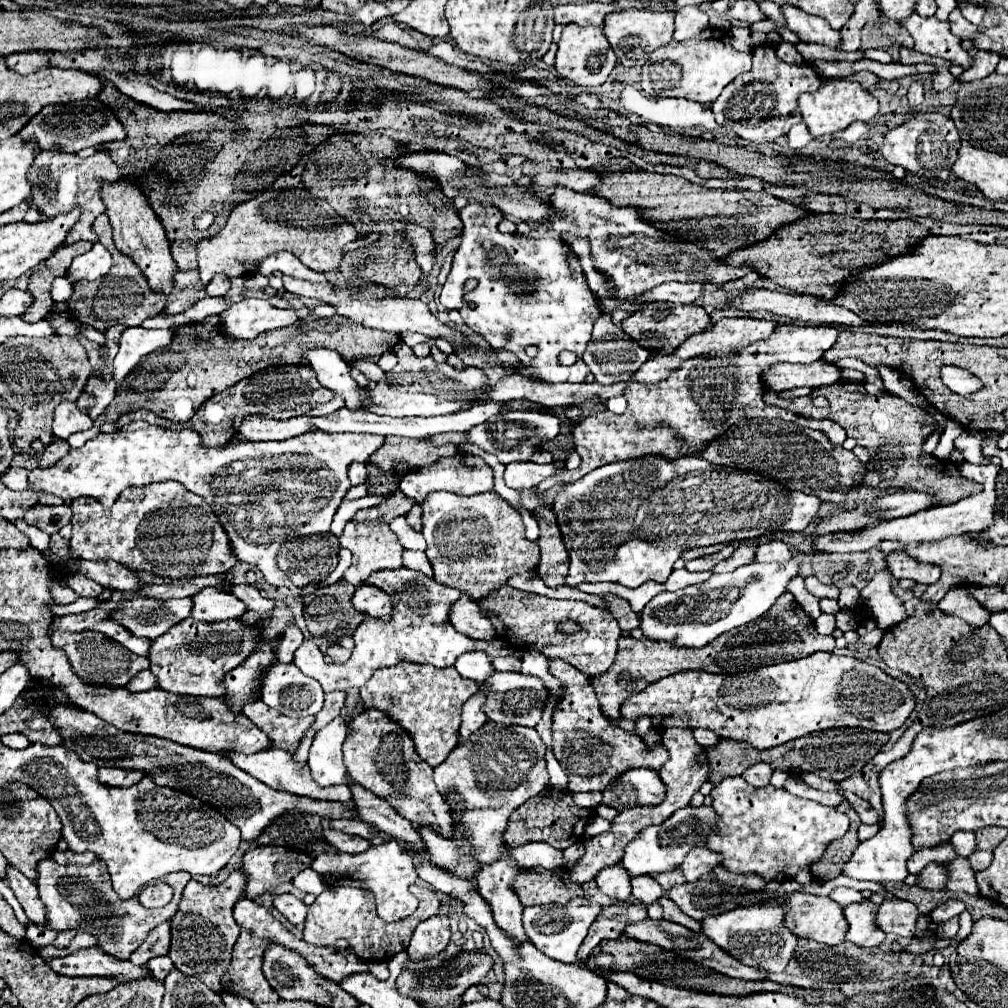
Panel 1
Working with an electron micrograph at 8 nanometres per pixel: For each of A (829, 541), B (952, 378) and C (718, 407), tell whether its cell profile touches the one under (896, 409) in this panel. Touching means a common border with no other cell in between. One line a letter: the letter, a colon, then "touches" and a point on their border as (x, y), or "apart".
A: touches (967, 495)
B: apart
C: touches (803, 415)

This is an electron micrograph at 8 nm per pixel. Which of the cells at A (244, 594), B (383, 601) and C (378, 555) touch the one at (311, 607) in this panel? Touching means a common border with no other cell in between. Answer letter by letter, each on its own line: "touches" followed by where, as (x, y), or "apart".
A: apart
B: touches (354, 606)
C: touches (348, 582)

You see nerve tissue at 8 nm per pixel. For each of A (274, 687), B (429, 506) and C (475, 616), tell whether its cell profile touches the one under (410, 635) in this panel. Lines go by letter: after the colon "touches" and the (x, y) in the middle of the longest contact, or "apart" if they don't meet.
A: touches (309, 676)
B: touches (446, 585)
C: touches (459, 631)

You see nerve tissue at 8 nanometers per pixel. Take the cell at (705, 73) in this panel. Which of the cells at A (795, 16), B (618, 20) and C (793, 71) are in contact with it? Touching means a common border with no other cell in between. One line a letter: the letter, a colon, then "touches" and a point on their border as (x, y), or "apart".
A: apart
B: touches (656, 49)
C: touches (734, 79)

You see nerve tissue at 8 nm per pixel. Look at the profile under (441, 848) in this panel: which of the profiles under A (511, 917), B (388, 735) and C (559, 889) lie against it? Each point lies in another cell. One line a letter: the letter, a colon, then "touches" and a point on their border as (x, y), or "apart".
A: touches (494, 862)
B: touches (438, 832)
C: touches (542, 867)

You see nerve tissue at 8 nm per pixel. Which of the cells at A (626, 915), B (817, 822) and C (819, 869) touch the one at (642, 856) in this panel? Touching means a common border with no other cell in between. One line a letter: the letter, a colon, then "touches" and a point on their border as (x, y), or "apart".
A: apart
B: touches (717, 824)
C: apart

